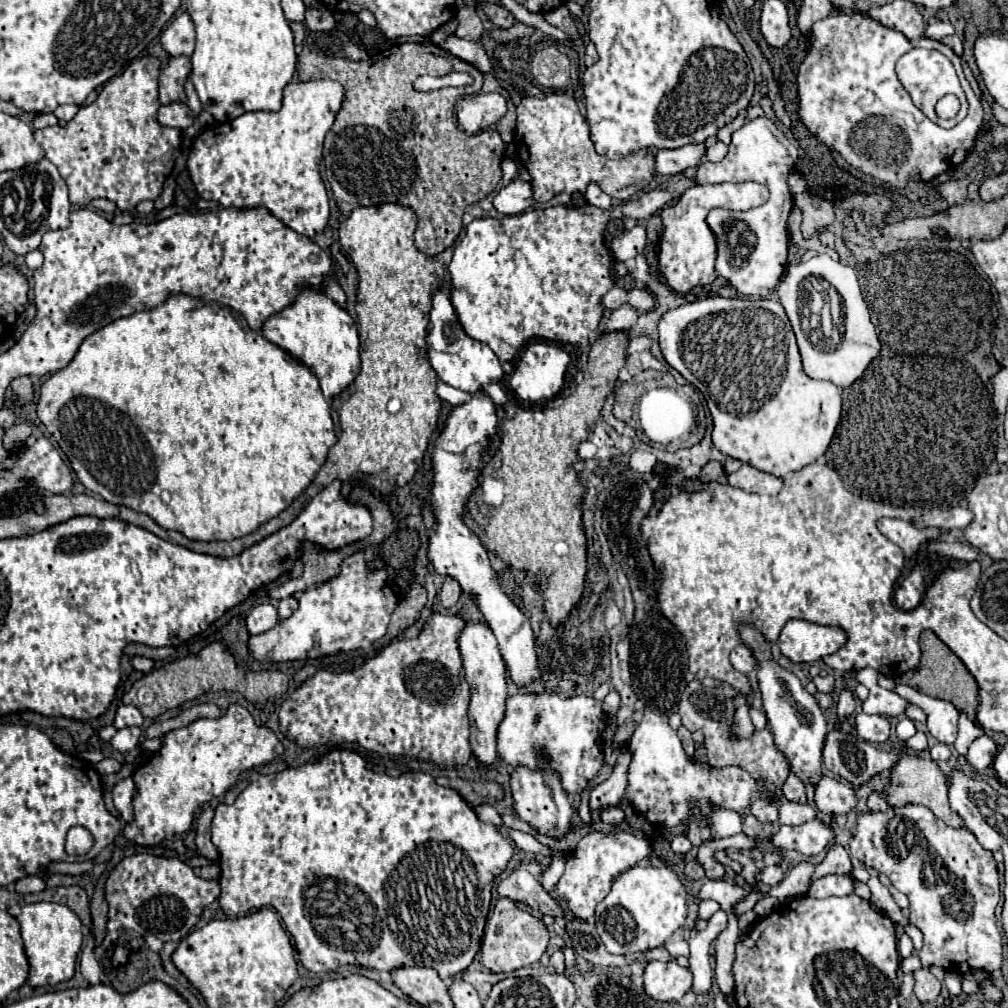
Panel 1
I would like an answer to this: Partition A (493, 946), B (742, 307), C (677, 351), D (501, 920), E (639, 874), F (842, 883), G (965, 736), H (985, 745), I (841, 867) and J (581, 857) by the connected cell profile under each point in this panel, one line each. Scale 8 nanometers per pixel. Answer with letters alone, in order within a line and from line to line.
A D
B C
E
F
G
H
I
J

